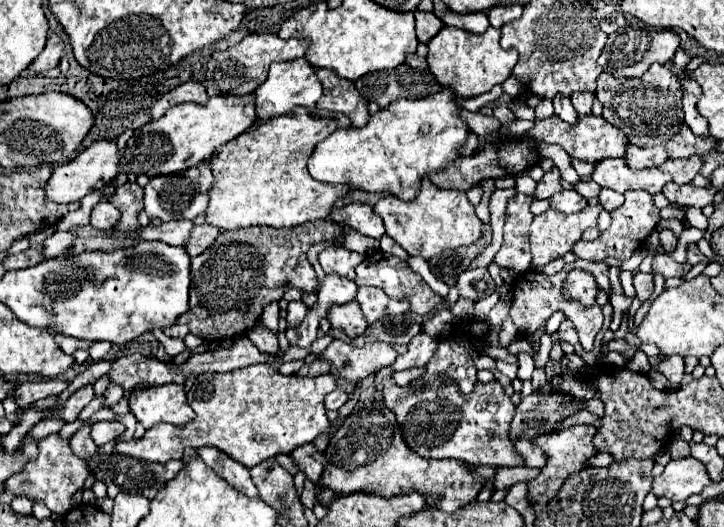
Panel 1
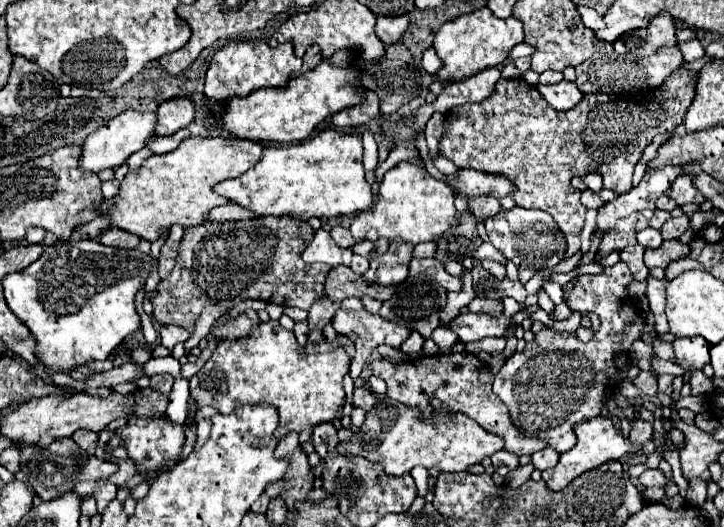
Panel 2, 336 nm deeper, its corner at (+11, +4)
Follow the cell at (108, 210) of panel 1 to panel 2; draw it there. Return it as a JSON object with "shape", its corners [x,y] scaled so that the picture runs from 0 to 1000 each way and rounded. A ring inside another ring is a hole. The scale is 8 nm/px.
{"shape":[[[152,433],[152,436],[141,440],[138,459],[144,467],[157,467],[157,471],[188,471],[193,463],[193,452],[182,448],[180,440],[163,436],[163,433]]]}

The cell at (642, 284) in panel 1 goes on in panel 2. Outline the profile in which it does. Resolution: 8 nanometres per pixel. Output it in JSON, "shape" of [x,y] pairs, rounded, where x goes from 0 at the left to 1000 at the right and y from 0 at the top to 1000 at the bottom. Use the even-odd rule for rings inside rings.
{"shape":[[[884,463],[865,467],[856,474],[856,493],[862,501],[867,501],[876,531],[892,531],[895,528],[895,509],[892,509],[887,486],[890,486],[890,467],[884,467]]]}

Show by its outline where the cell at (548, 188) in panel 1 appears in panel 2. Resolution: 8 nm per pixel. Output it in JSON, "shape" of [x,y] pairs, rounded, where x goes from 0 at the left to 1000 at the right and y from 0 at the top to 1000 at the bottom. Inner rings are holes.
{"shape":[[[660,372],[646,380],[646,398],[657,417],[669,421],[674,410],[685,410],[691,402],[691,383],[680,372]]]}

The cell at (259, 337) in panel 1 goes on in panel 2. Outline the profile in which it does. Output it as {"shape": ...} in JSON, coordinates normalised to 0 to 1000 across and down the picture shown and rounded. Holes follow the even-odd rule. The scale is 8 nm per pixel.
{"shape":[[[351,588],[345,592],[334,592],[326,603],[304,603],[296,619],[293,619],[293,638],[301,645],[329,645],[329,641],[340,641],[343,630],[356,615],[356,596]]]}

